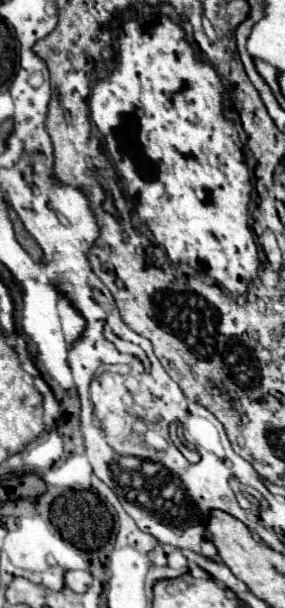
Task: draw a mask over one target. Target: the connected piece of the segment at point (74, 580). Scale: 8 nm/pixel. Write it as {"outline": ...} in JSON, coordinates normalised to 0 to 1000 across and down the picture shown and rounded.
{"outline":[[[235,941],[228,944],[228,964],[263,974],[298,974],[319,964],[326,951],[305,941]]]}

